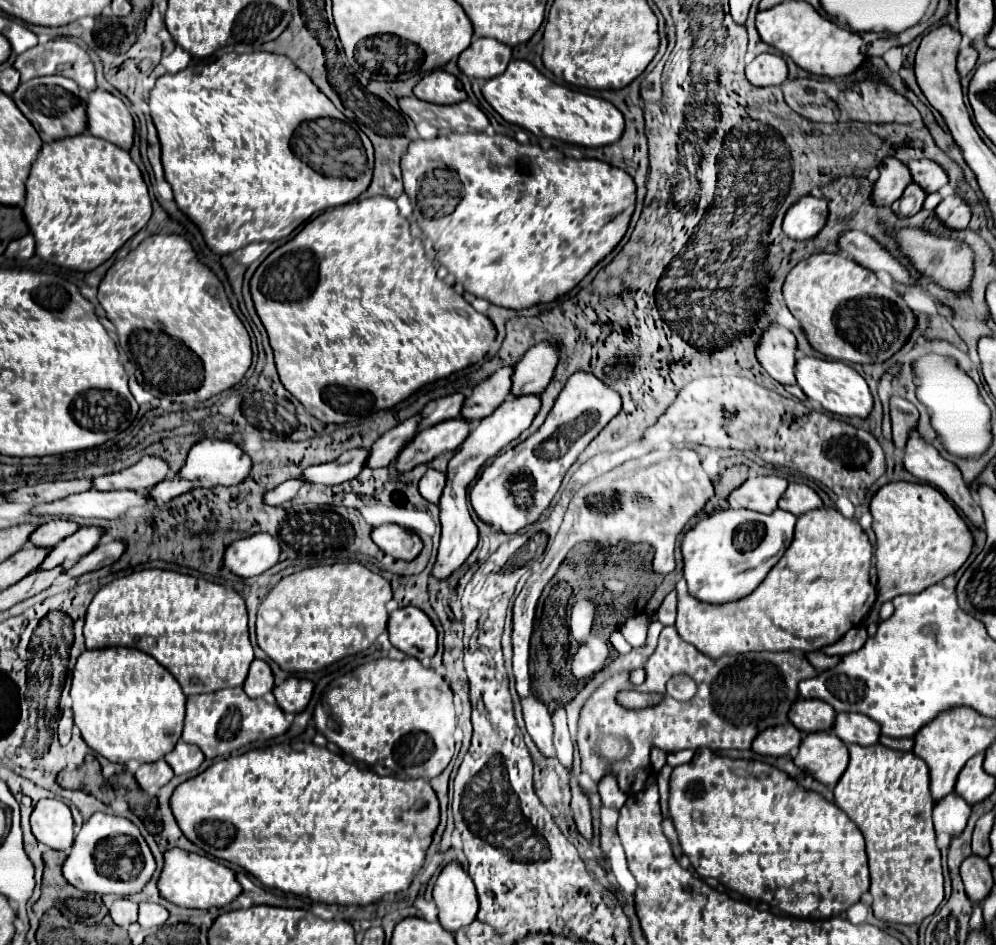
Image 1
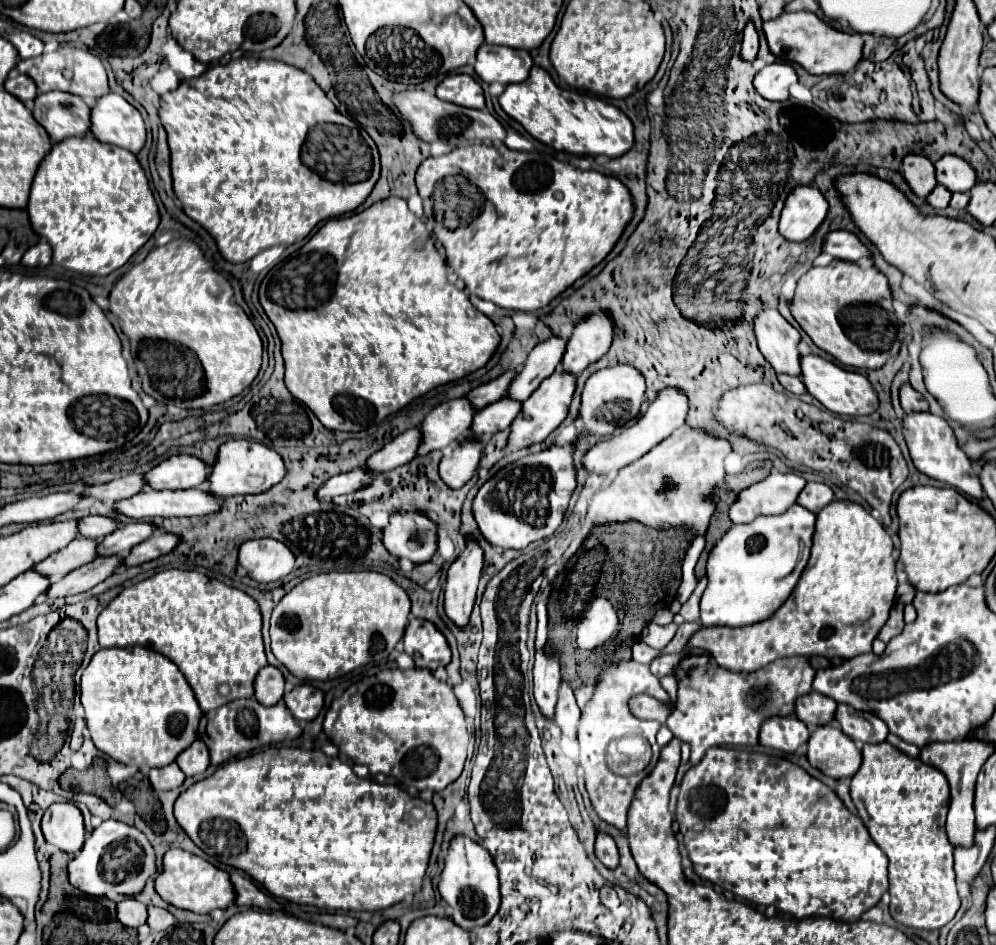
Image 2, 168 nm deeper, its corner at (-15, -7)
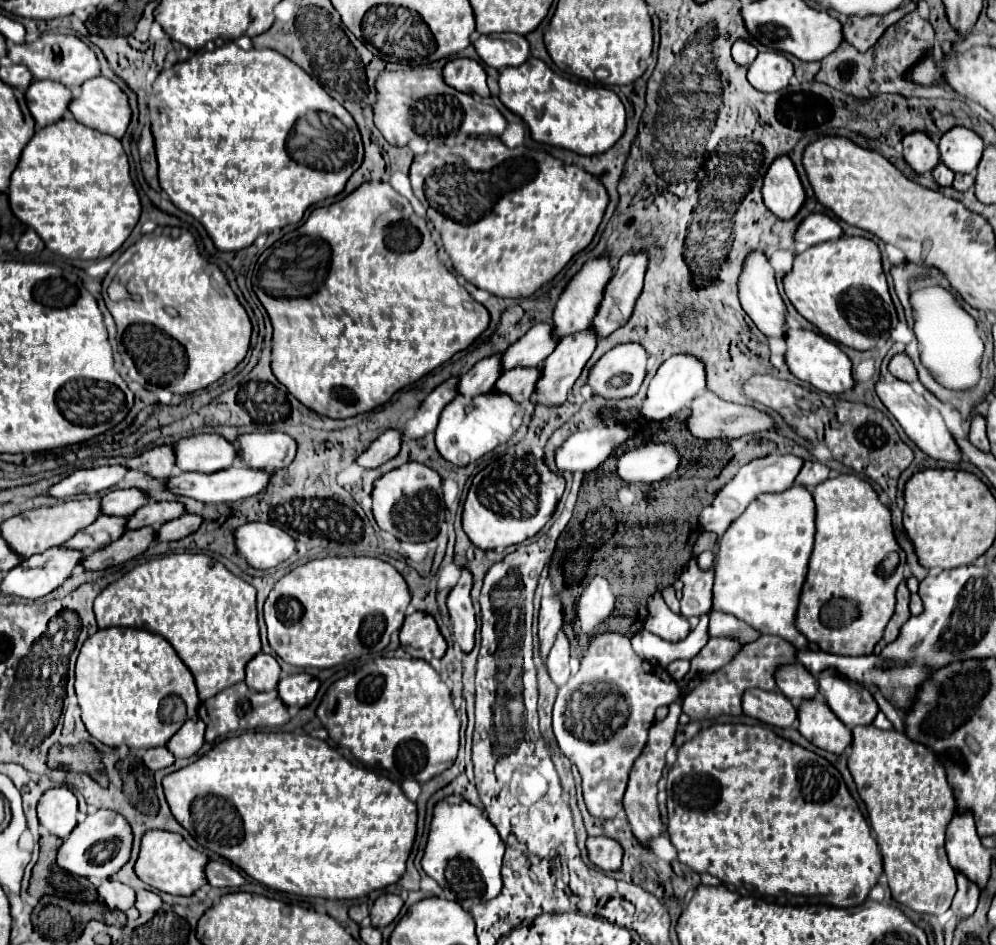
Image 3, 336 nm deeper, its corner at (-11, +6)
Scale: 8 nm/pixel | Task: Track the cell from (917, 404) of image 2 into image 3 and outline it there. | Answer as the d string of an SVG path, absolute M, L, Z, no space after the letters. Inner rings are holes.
M907 353L893 355L889 361L889 371L891 371L891 375L895 375L897 379L903 379L903 381L915 381L917 379L915 365Z

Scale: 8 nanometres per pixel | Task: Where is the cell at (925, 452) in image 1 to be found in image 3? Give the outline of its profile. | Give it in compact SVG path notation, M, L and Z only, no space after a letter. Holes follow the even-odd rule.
M881 377L875 381L875 393L881 399L881 403L889 409L889 413L897 419L897 423L903 427L903 431L909 435L909 439L915 441L915 445L923 453L927 453L933 459L941 459L941 461L951 461L951 463L959 461L959 447L953 435L949 433L941 413L935 407L931 407L925 401L925 397L917 395L907 381L901 381L895 377Z

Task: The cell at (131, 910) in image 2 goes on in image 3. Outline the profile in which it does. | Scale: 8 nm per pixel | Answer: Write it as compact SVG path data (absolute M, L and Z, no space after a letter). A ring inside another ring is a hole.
M107 879L103 881L99 887L97 887L97 893L99 897L113 909L119 909L119 911L125 911L129 907L133 907L135 903L135 891L129 887L129 885L123 885L119 881L113 881L113 879Z

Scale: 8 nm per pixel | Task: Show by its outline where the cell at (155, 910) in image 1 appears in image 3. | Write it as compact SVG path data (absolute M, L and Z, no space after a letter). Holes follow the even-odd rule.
M139 889L139 891L135 891L135 907L139 909L139 913L145 913L145 911L157 911L161 905L163 905L163 901L161 901L161 897L157 895L157 893L153 893L153 891L145 891L145 889Z

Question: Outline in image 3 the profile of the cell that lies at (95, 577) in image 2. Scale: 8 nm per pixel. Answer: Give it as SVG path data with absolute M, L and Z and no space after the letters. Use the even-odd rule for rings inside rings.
M143 527L143 529L133 529L127 531L121 539L113 541L111 545L103 547L101 551L95 551L83 559L83 567L89 571L97 569L107 569L119 563L125 563L141 553L147 551L147 547L157 539L157 531L153 527Z

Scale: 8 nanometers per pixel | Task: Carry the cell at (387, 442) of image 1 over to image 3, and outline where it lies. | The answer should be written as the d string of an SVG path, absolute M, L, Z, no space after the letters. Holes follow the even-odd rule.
M495 353L495 355L487 357L487 359L481 359L479 363L475 363L461 377L461 383L457 387L457 393L461 393L467 399L471 399L471 397L481 395L483 391L491 389L497 383L497 379L501 377L501 373L503 373L501 357L503 357L503 353Z

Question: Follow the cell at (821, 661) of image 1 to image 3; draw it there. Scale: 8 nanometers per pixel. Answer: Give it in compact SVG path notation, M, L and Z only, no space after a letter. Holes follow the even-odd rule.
M793 485L783 493L761 493L747 509L731 523L719 543L719 559L715 565L713 609L727 611L745 623L751 623L763 635L777 635L789 639L797 649L807 649L807 639L795 627L795 613L799 605L801 587L807 575L809 557L815 541L815 503L807 487Z

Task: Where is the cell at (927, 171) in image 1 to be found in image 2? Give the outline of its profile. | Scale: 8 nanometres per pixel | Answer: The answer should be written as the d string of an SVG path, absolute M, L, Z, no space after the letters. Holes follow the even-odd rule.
M947 154L935 162L937 182L949 192L969 192L975 186L975 170L959 156Z

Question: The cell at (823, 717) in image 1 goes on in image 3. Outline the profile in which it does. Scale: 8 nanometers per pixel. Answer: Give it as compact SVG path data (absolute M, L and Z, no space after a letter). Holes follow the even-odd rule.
M801 663L781 665L775 671L777 689L791 701L811 699L817 695L817 679Z

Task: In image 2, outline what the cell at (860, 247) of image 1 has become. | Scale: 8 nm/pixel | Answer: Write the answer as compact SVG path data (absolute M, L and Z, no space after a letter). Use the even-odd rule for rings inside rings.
M837 230L837 232L827 234L823 252L831 254L837 260L847 260L847 262L855 262L855 264L859 264L861 260L865 260L865 264L873 262L871 250L859 240L857 234L847 232L847 230Z

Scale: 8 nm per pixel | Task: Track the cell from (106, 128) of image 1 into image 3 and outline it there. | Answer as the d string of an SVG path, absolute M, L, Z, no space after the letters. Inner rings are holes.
M101 75L81 85L81 95L71 99L69 111L79 123L117 139L125 135L131 121L127 95L117 83Z

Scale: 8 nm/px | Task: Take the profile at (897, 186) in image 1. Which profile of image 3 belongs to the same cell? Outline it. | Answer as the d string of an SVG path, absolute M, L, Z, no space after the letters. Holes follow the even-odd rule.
M913 131L903 137L903 157L919 175L923 175L939 163L939 149L927 133Z

